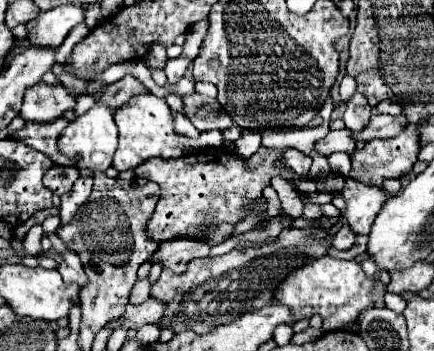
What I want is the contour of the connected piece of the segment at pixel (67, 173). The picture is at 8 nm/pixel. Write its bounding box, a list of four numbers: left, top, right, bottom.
[43,165,79,195]

